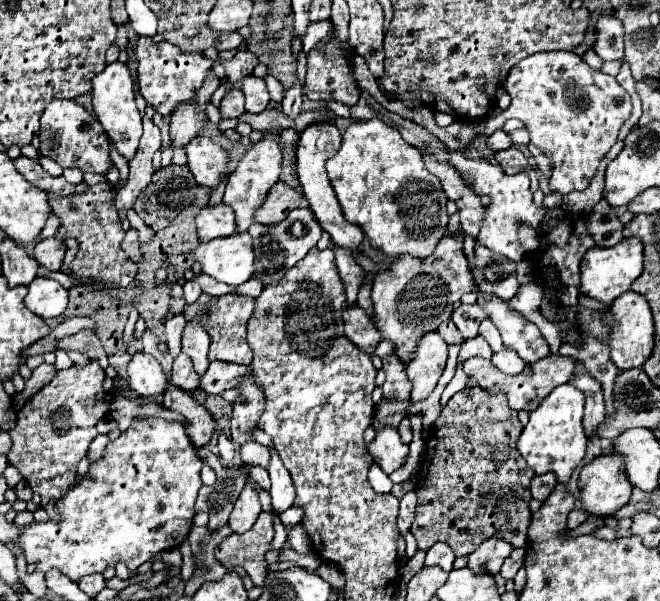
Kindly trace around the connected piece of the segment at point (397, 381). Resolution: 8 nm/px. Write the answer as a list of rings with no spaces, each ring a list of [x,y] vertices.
[[[389,354],[389,356],[383,358],[383,370],[387,374],[385,384],[381,386],[383,388],[383,398],[387,398],[391,402],[405,402],[405,400],[409,400],[411,382],[407,380],[405,366],[399,360],[395,360],[395,356]]]

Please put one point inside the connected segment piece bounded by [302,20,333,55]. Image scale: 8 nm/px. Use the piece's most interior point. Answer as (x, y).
(319, 31)

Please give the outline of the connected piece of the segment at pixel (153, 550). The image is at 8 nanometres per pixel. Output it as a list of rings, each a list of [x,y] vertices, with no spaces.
[[[149,416],[149,418],[133,418],[131,426],[129,426],[125,432],[121,432],[121,436],[119,436],[117,440],[111,440],[111,442],[105,446],[101,460],[91,462],[89,472],[87,472],[85,476],[77,476],[73,488],[57,502],[55,512],[59,514],[59,520],[57,520],[57,522],[55,522],[55,520],[47,520],[47,522],[33,520],[31,524],[19,528],[19,536],[13,540],[13,544],[23,550],[27,564],[35,564],[35,570],[37,570],[37,572],[49,572],[51,568],[57,568],[57,570],[61,570],[65,576],[69,576],[73,582],[79,582],[83,576],[89,576],[89,574],[103,574],[107,568],[111,568],[111,566],[115,568],[119,562],[123,562],[129,570],[137,570],[141,564],[145,564],[147,560],[151,560],[157,552],[171,550],[171,548],[179,548],[179,546],[185,542],[185,538],[187,538],[187,534],[189,534],[189,530],[191,530],[191,524],[193,524],[195,498],[197,498],[199,488],[203,486],[201,474],[199,474],[199,472],[201,472],[201,466],[203,466],[203,462],[201,462],[201,458],[197,456],[197,448],[191,444],[191,440],[189,440],[189,436],[185,434],[185,428],[183,428],[181,422],[169,422],[169,420],[153,418],[153,416]]]

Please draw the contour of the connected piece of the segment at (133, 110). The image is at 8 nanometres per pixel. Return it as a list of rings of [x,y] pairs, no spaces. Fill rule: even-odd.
[[[123,62],[107,64],[103,72],[95,74],[91,94],[93,94],[93,110],[95,110],[101,126],[105,128],[105,132],[109,134],[109,138],[115,142],[117,152],[121,156],[125,156],[127,160],[131,160],[133,154],[135,154],[135,148],[139,146],[141,116],[139,116],[139,110],[135,106],[133,80],[131,80],[131,74],[129,74],[127,64],[123,64]]]

